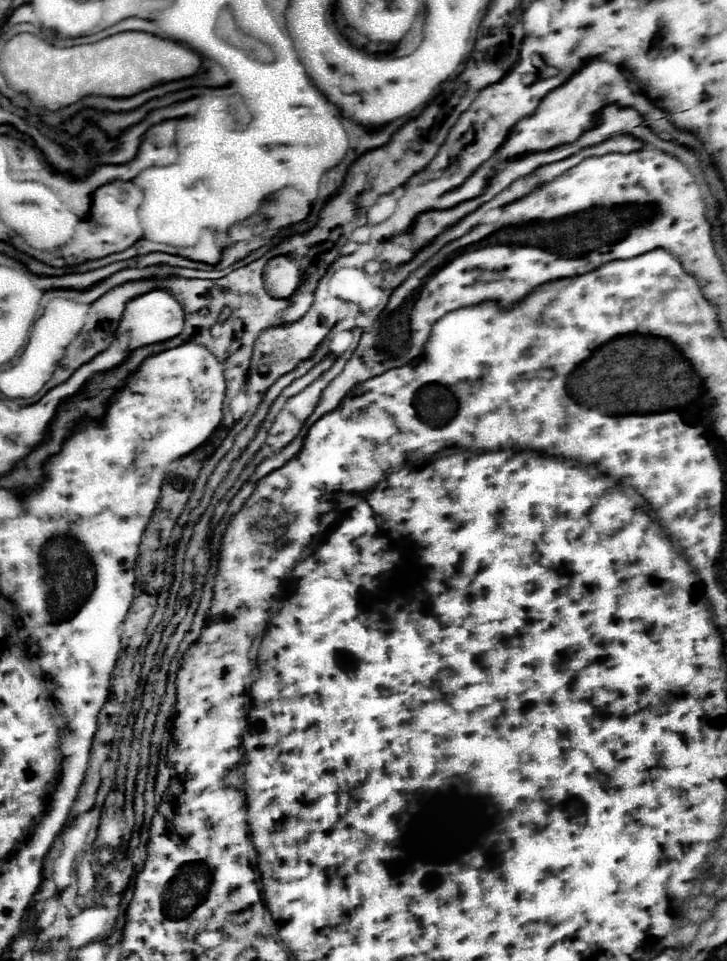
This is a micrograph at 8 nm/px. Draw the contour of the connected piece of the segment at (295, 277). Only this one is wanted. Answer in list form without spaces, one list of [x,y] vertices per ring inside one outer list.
[[[286,256],[272,258],[264,268],[264,286],[272,298],[286,300],[300,284],[298,262]]]

